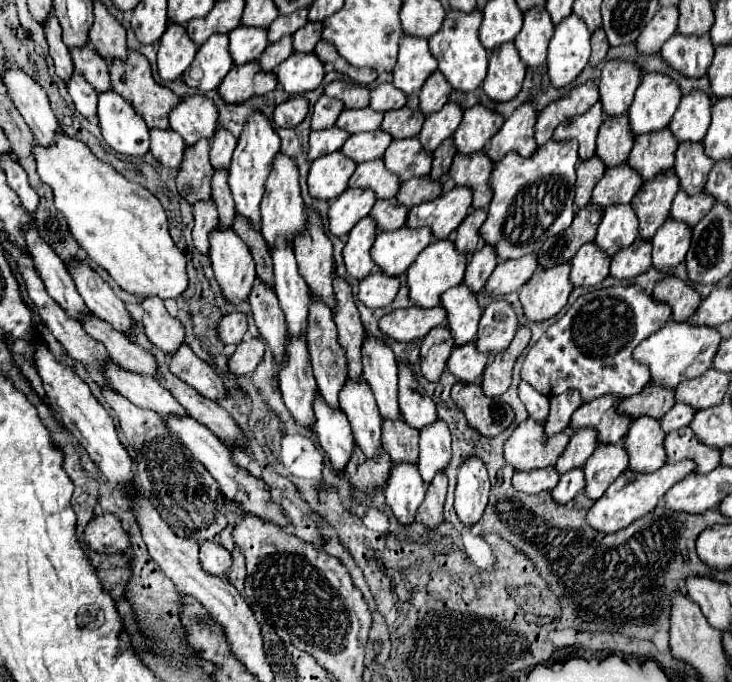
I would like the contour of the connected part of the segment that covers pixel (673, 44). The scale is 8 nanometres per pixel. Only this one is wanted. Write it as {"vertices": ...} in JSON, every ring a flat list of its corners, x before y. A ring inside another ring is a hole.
{"vertices":[[710,32,706,36,670,36,662,44,664,60,686,76,702,76,708,72,714,56,714,44,710,44]]}

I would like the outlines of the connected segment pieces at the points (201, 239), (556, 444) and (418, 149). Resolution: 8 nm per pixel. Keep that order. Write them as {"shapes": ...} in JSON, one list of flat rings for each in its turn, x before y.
{"shapes":[[[204,200,192,206,194,208,194,246,198,252,206,254,210,244,208,244,208,234,218,226,218,212,214,208,214,200]],[[524,420,504,446,506,462,512,464,518,472,532,468,554,466,558,456,568,444,568,434,560,432,550,438,544,434,544,422]],[[418,136,406,140,392,140,388,150,384,152,386,168,400,176,400,180,410,180,414,176,430,174,432,152,426,152,418,140]]]}

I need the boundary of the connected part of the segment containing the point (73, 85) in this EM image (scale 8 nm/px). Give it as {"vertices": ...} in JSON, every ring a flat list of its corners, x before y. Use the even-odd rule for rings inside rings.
{"vertices":[[74,72,70,76,70,80,66,82,68,94,72,96,76,110,86,116,90,122,96,120,96,100,98,100,98,92,90,86,90,82,86,82,86,78,78,72]]}

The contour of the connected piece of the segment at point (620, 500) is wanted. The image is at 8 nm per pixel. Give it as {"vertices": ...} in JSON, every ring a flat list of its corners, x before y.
{"vertices":[[680,460,678,464,670,464,666,462,662,468,650,472,650,476,634,476,634,472,622,472,622,476,618,476,614,480,614,484,610,484,610,488,594,502,594,506,588,512,588,524,592,528,596,528,598,532,616,532,620,528,626,528,630,522,634,522,640,516,646,516,646,512,650,512,658,500,678,482,682,480,682,476,690,474,694,470,694,462,692,460]]}

